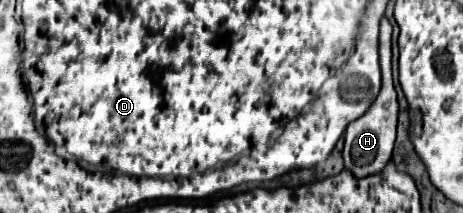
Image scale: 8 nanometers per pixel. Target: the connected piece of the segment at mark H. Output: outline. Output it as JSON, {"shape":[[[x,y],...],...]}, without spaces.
{"shape":[[[384,16],[380,22],[380,68],[382,68],[382,90],[378,94],[378,98],[372,102],[372,108],[368,108],[368,112],[364,112],[364,116],[360,116],[358,120],[354,120],[352,124],[348,124],[346,128],[346,142],[344,142],[344,164],[346,168],[356,176],[356,178],[364,178],[370,174],[378,174],[390,160],[392,156],[392,148],[394,148],[394,140],[396,140],[396,122],[398,122],[398,100],[396,100],[396,90],[392,84],[392,68],[390,68],[390,60],[392,60],[392,50],[390,50],[390,36],[392,36],[392,24],[388,22],[388,18]]]}

